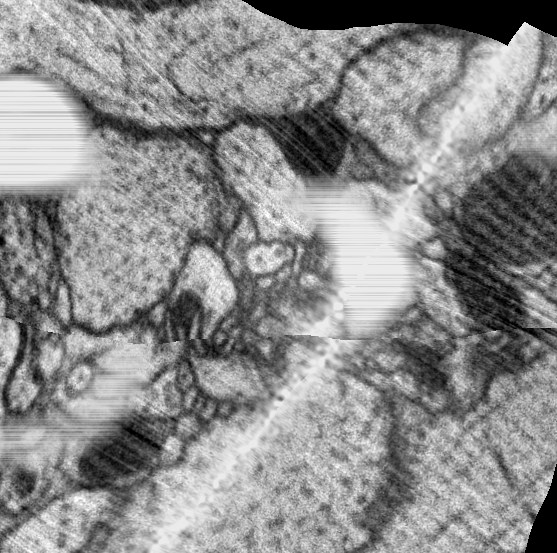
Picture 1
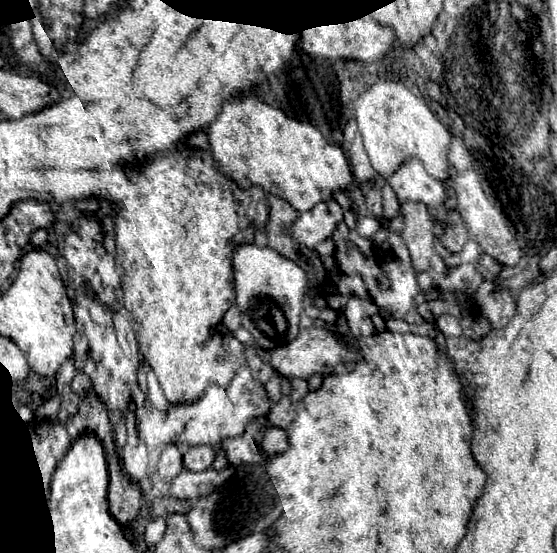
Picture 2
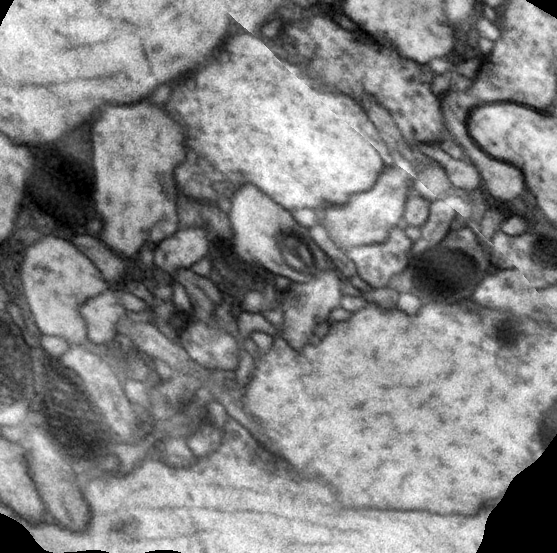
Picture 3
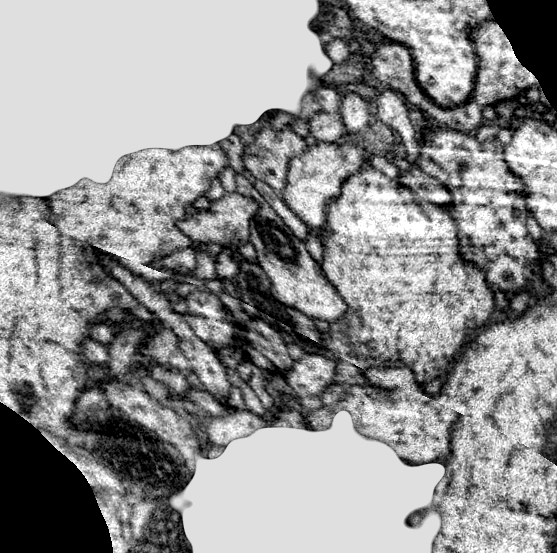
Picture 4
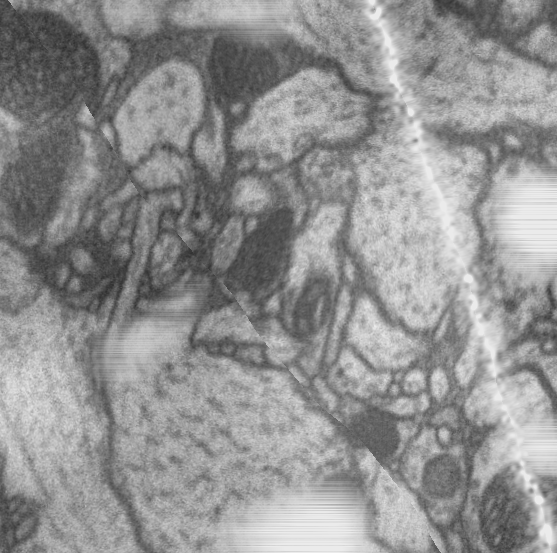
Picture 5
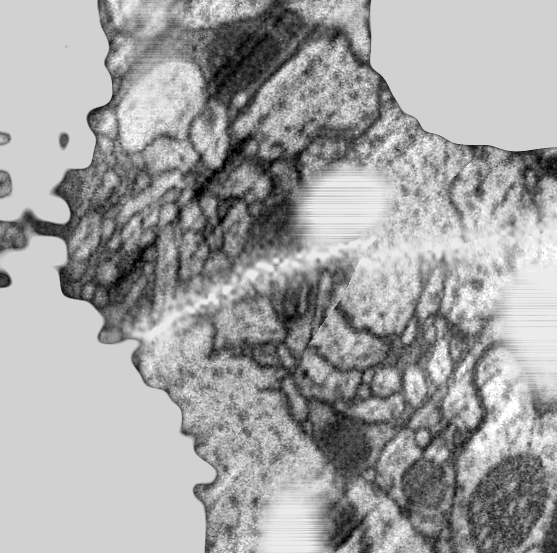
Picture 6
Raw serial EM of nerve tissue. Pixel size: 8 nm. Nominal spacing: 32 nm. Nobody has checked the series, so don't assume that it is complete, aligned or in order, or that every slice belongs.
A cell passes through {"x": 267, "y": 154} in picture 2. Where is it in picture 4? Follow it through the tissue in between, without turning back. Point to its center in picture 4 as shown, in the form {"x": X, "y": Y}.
{"x": 410, "y": 421}

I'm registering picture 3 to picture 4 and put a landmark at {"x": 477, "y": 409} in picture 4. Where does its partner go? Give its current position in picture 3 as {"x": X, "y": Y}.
{"x": 140, "y": 42}

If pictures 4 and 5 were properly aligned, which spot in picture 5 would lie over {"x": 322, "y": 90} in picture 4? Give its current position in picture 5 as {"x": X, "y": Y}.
{"x": 422, "y": 411}

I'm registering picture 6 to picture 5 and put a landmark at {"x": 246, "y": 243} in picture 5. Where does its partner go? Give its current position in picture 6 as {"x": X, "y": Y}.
{"x": 254, "y": 225}

